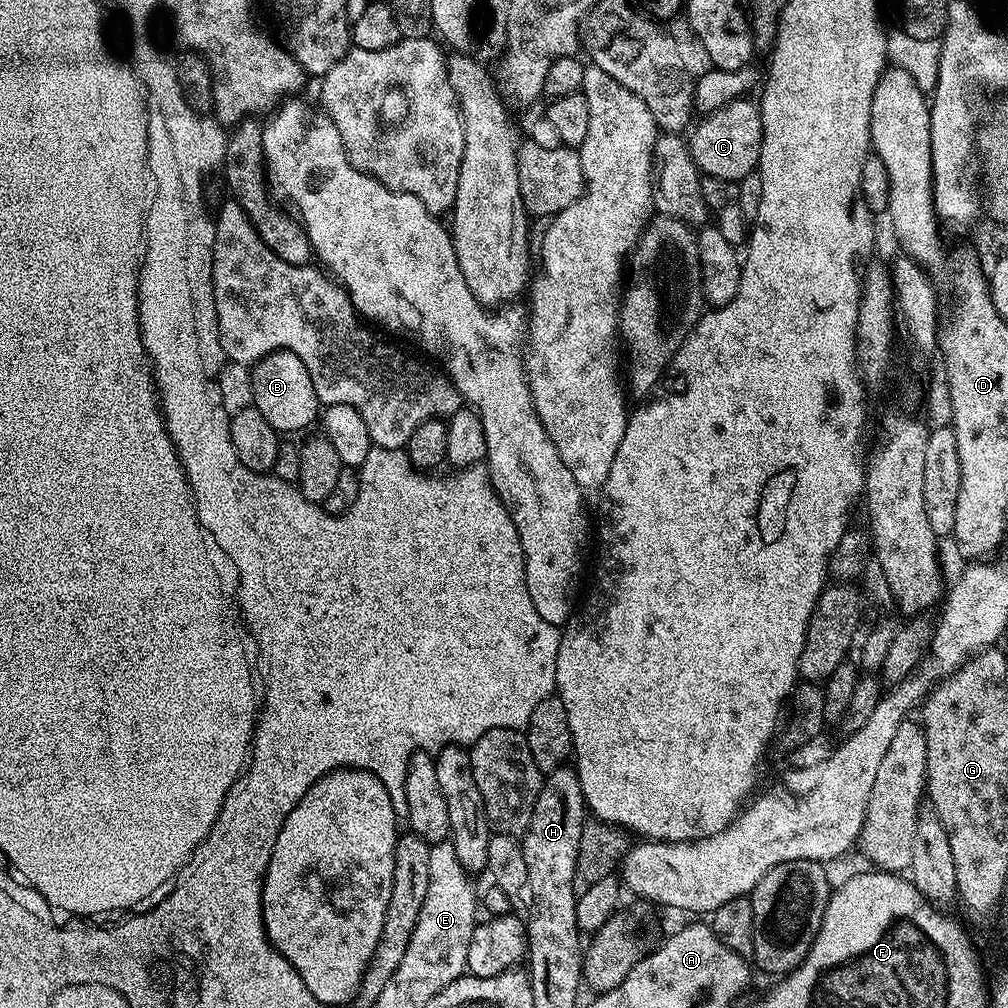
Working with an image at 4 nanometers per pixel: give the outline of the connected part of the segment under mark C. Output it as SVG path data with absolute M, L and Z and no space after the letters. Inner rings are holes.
M736 99L722 105L720 109L707 113L702 119L704 121L691 129L692 136L687 137L688 149L703 175L738 182L746 178L746 174L757 171L764 131L760 105L755 99L750 99Z

